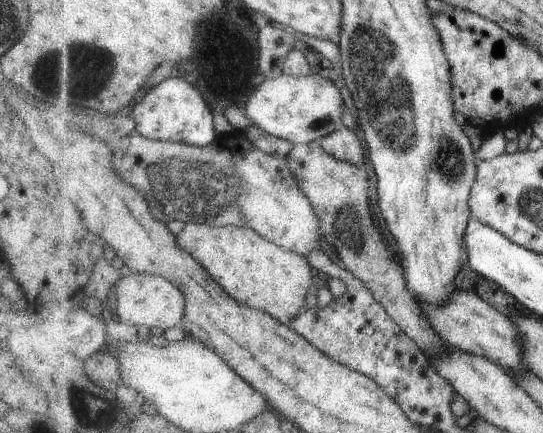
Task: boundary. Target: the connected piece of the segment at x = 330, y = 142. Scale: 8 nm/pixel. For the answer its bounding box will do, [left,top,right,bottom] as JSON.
[318,127,365,166]

